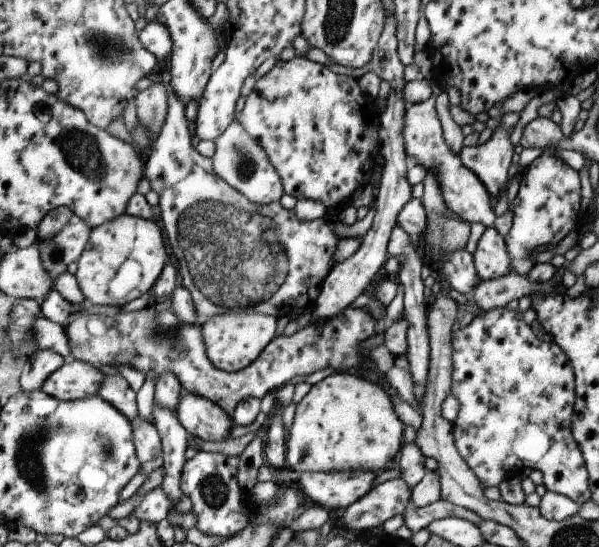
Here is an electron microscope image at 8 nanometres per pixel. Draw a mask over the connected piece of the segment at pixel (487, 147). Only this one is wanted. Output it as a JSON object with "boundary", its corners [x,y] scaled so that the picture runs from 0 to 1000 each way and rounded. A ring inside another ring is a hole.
{"boundary":[[[848,205],[835,212],[831,234],[821,239],[821,249],[803,265],[796,267],[776,267],[765,280],[770,294],[786,311],[798,320],[798,325],[806,333],[811,347],[818,356],[836,356],[836,364],[830,377],[825,380],[825,388],[830,395],[840,393],[846,382],[846,360],[843,346],[843,335],[846,335],[846,313],[850,313],[851,302],[861,293],[860,280],[856,276],[858,265],[853,263],[850,249],[855,243],[856,232],[866,221],[866,205]]]}

